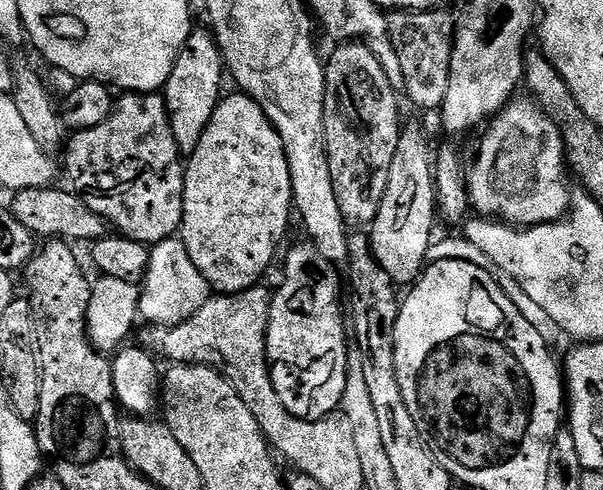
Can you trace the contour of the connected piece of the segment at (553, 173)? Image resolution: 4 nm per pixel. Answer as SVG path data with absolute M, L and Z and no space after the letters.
M509 101L487 122L480 135L480 150L476 153L476 162L469 169L467 166L466 184L468 204L480 212L477 214L481 218L527 227L549 225L569 212L570 173L566 168L562 135L535 101Z

